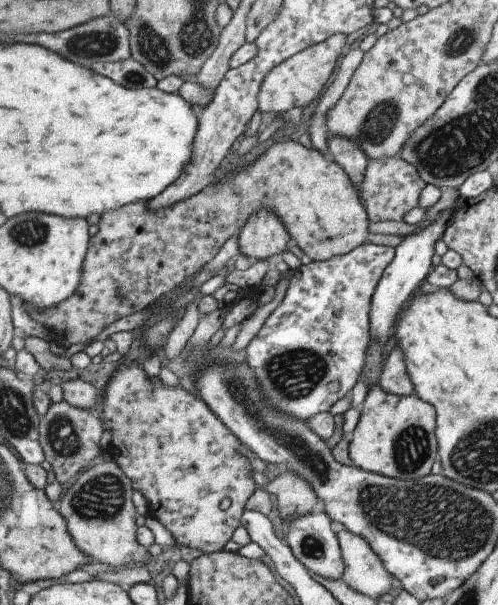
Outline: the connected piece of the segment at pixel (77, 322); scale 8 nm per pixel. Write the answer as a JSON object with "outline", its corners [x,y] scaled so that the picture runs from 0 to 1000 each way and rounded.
{"outline":[[[558,233],[550,236],[542,245],[530,250],[524,260],[518,260],[508,269],[498,273],[490,283],[474,286],[474,289],[456,289],[446,298],[430,296],[406,317],[396,322],[386,322],[380,329],[371,332],[353,336],[351,339],[339,340],[335,345],[319,347],[313,350],[301,350],[291,345],[293,334],[271,334],[261,339],[241,342],[239,345],[229,345],[229,349],[209,349],[201,365],[197,365],[197,383],[187,390],[179,392],[179,402],[175,407],[173,423],[167,430],[163,458],[159,463],[159,471],[155,473],[153,483],[139,494],[124,498],[114,507],[98,509],[88,516],[72,516],[62,506],[46,501],[46,509],[58,517],[60,524],[90,540],[106,545],[110,557],[104,560],[108,564],[118,564],[133,577],[153,567],[169,567],[177,560],[193,555],[201,550],[205,544],[211,544],[221,534],[231,527],[241,527],[257,521],[265,521],[273,516],[283,516],[311,494],[317,494],[321,488],[347,478],[351,471],[357,471],[361,464],[373,455],[390,451],[390,448],[404,445],[416,433],[422,433],[436,417],[446,408],[448,402],[470,387],[478,387],[482,379],[490,374],[494,362],[516,347],[524,344],[550,344],[544,345],[548,352],[560,359],[560,365],[568,370],[574,379],[576,388],[590,395],[594,408],[606,415],[606,418],[618,423],[624,433],[647,433],[649,430],[659,430],[667,425],[677,425],[683,421],[693,421],[703,415],[709,415],[715,408],[725,403],[733,403],[735,390],[739,385],[739,370],[743,365],[737,364],[733,345],[725,337],[725,332],[713,316],[707,311],[705,301],[699,293],[687,284],[687,279],[661,260],[637,251],[629,243],[610,245],[600,240],[598,233]]]}

